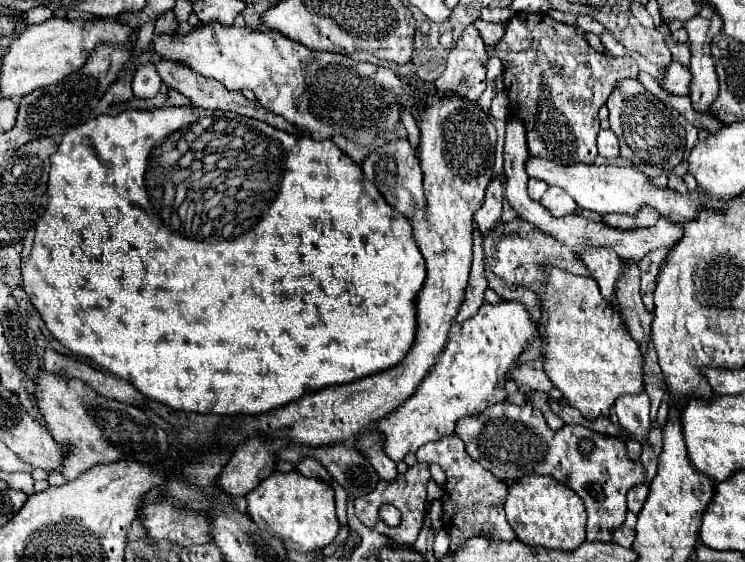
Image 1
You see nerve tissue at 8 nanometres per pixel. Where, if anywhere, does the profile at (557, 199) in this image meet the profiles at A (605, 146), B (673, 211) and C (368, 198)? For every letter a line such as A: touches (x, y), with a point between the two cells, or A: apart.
A: apart
B: touches (566, 193)
C: apart

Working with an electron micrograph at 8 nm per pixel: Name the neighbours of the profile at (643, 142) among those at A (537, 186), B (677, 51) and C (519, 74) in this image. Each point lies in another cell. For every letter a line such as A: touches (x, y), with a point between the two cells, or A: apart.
A: apart
B: apart
C: touches (617, 83)

